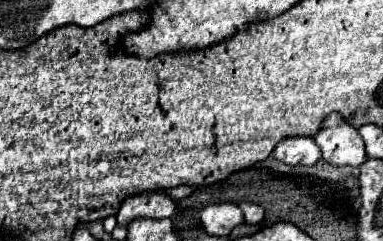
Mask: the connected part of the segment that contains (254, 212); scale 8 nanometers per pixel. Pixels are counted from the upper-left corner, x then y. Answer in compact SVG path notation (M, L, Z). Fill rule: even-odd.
M238 203L238 207L242 209L242 213L244 213L244 223L246 225L256 225L256 223L260 223L262 221L262 217L264 217L264 209L260 207L260 205L256 205L256 203Z

